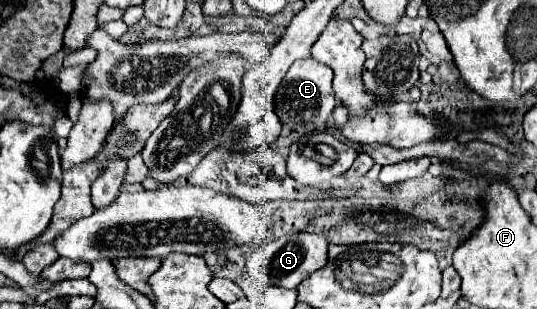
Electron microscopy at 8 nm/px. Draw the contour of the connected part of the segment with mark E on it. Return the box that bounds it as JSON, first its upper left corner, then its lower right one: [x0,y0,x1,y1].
[276,58,336,134]

